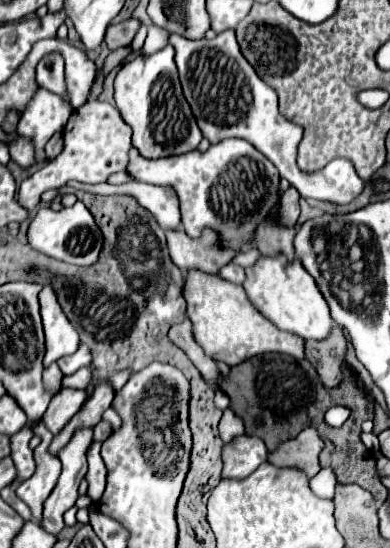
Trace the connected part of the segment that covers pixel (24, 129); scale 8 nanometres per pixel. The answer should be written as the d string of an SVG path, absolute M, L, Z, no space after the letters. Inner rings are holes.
M39 90L35 98L31 100L29 108L21 116L17 132L33 142L35 148L35 164L47 162L45 156L45 144L55 132L61 132L71 116L73 108L69 108L61 96L49 92L49 90Z

